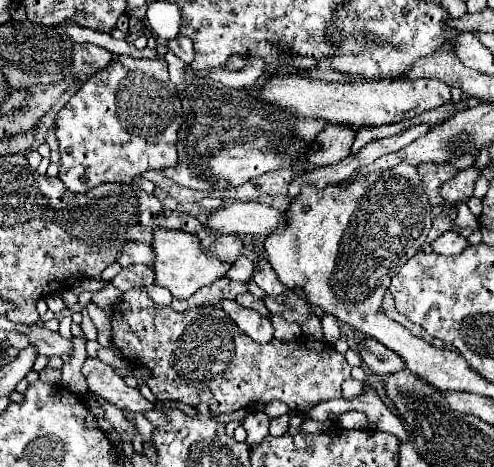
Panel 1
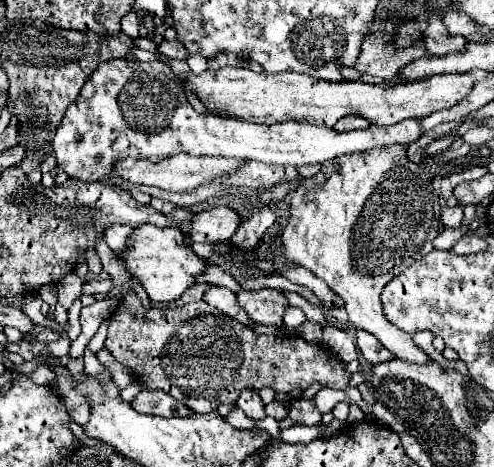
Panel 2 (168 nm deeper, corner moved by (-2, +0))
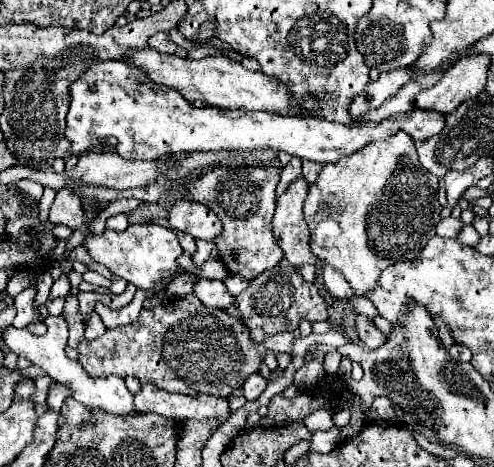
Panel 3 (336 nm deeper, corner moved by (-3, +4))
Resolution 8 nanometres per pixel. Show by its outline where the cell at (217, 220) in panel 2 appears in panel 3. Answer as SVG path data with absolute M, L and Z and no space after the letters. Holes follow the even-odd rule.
M187 199L175 201L175 205L169 209L167 223L175 231L185 231L203 241L213 241L223 229L215 213L211 213L203 203L193 203Z

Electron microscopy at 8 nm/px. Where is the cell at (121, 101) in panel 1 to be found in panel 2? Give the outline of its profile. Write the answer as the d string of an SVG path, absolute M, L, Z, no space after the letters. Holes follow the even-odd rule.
M110 59L90 75L76 103L64 113L56 129L52 149L58 165L70 179L86 183L112 179L114 161L122 157L162 161L178 153L220 155L236 159L254 159L270 165L314 165L338 155L362 153L386 145L410 145L422 135L416 119L400 121L390 127L370 125L362 131L338 133L330 127L310 123L256 125L212 113L196 113L184 95L182 81L162 61L140 63L134 59Z

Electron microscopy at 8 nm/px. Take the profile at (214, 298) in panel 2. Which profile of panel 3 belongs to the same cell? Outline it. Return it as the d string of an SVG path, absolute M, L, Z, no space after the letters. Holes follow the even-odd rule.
M199 279L193 285L193 295L207 307L219 307L219 309L227 309L229 305L233 305L233 295L229 295L229 291L225 289L223 281L209 281L209 279Z

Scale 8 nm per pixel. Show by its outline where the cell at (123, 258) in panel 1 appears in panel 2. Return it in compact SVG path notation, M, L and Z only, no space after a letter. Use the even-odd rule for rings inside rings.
M112 225L110 229L106 229L104 239L106 239L108 247L110 247L116 255L120 255L120 253L126 249L132 231L134 231L134 229L130 229L128 225Z

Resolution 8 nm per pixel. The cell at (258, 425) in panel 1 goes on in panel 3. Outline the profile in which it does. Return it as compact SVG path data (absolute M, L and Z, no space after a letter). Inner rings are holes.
M253 373L251 377L247 377L247 381L243 383L243 395L245 395L245 399L247 401L253 401L253 399L257 399L261 393L263 393L263 389L267 387L267 379L265 377L261 377L259 373Z

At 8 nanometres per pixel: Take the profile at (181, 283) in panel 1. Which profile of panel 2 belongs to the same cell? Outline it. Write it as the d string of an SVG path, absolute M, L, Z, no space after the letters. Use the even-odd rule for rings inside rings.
M150 223L142 225L140 229L134 229L128 241L128 249L122 253L122 259L128 271L142 281L148 297L156 303L180 299L186 289L196 285L196 277L206 271L206 263L194 253L192 247L184 245L184 235L180 229L160 229Z

